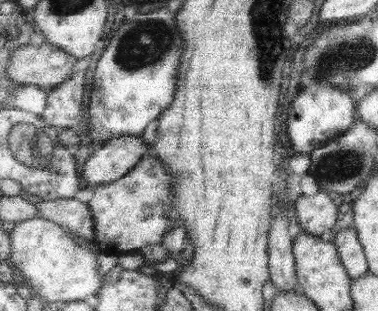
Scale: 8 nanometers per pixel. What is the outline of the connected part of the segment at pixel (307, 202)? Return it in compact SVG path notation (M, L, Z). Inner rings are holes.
M323 190L310 196L300 194L295 212L301 229L318 237L331 229L338 217L336 202Z

